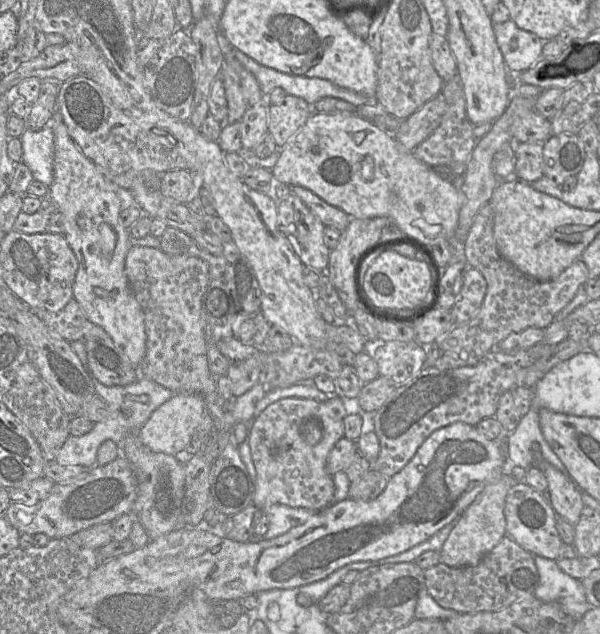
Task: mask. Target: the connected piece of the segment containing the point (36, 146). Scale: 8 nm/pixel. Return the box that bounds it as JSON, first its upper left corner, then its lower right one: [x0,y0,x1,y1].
[19,125,54,187]

